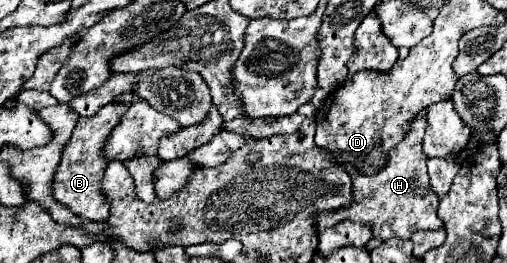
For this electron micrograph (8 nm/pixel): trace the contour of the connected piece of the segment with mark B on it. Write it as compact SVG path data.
M110 103L110 105L102 107L90 119L80 117L70 141L64 145L60 165L56 167L56 173L54 173L52 195L56 197L56 201L66 205L72 213L76 213L82 219L106 221L106 217L108 217L108 203L104 201L104 195L100 193L100 181L102 181L104 163L106 163L102 157L102 149L104 149L104 141L108 139L110 131L116 127L116 123L124 115L124 111L128 111L128 105Z

